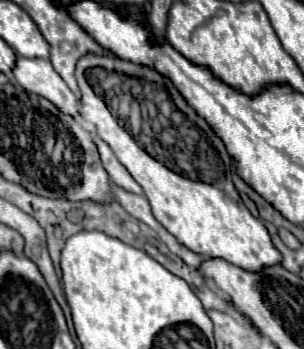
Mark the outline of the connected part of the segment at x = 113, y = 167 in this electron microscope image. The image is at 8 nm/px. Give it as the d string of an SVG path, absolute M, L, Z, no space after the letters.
M93 137L93 139L95 139L95 145L97 145L99 155L101 155L101 161L103 161L103 167L105 167L105 171L109 173L111 181L113 181L117 187L125 189L125 191L131 191L131 193L141 195L141 193L143 193L141 185L139 185L139 183L131 177L131 173L119 163L119 159L117 159L115 153L111 151L111 147L107 147L107 143L103 143L99 137Z

